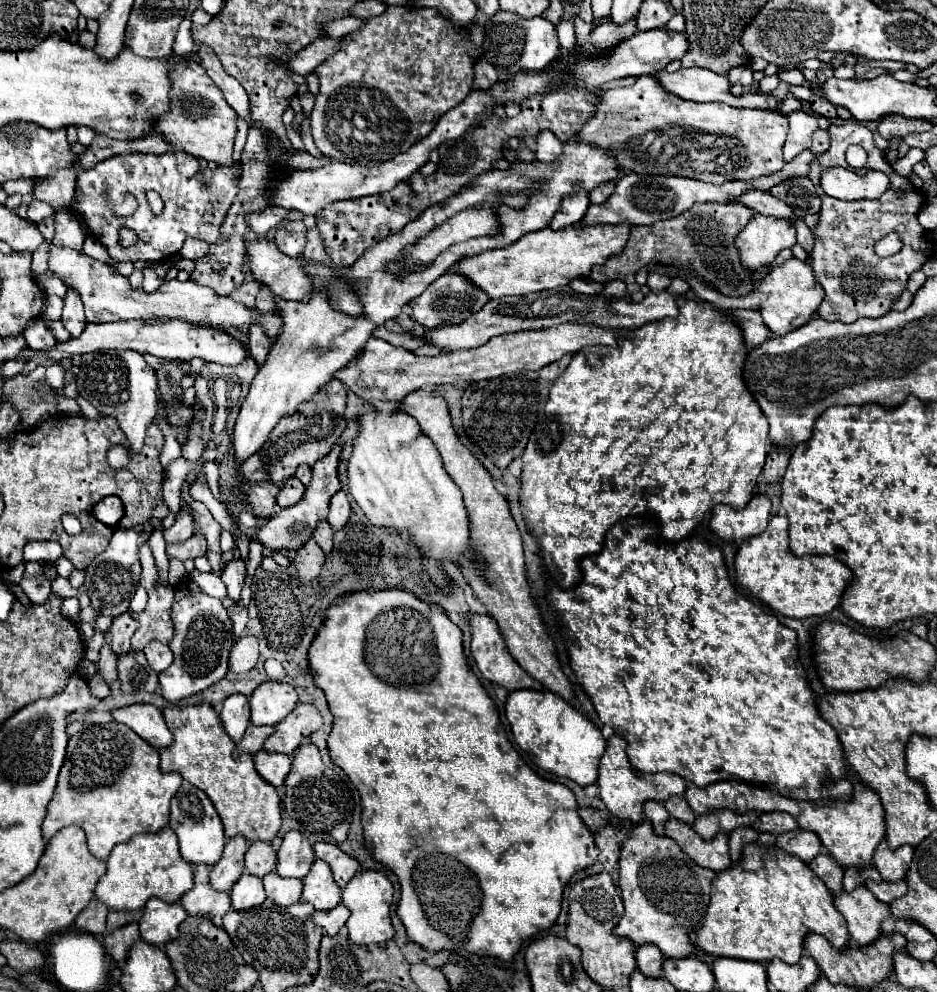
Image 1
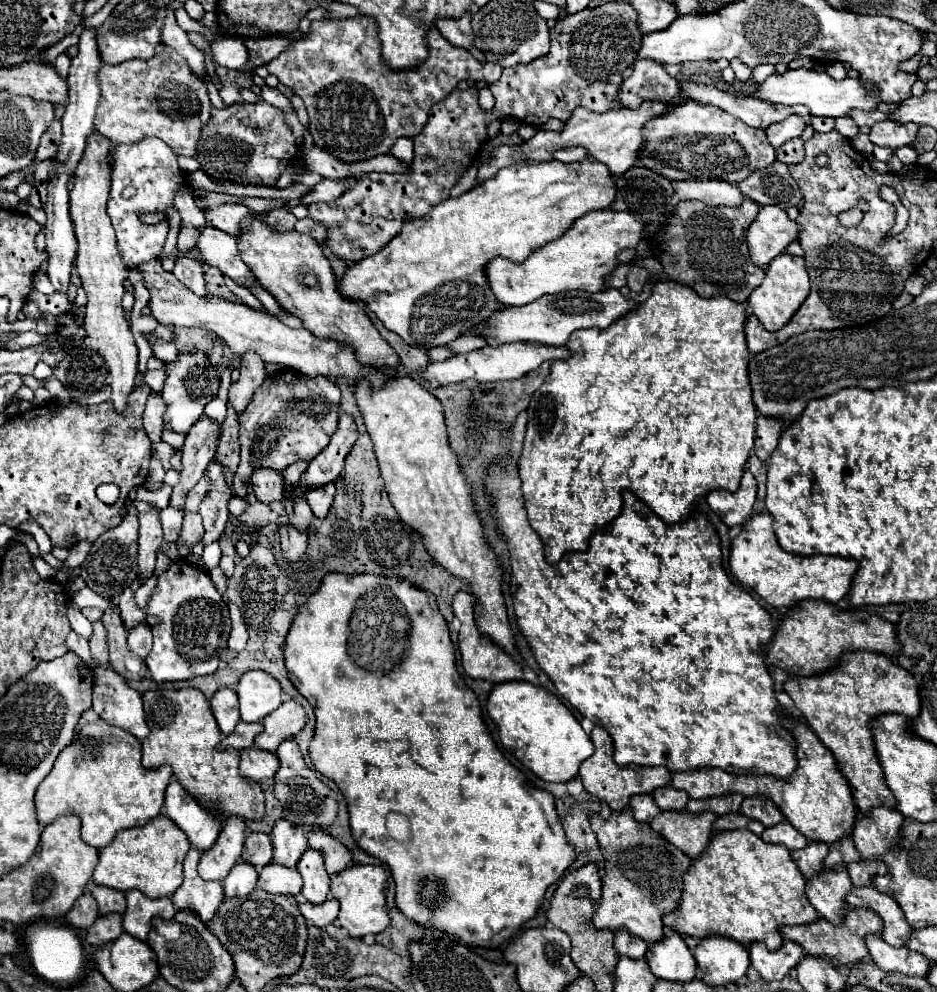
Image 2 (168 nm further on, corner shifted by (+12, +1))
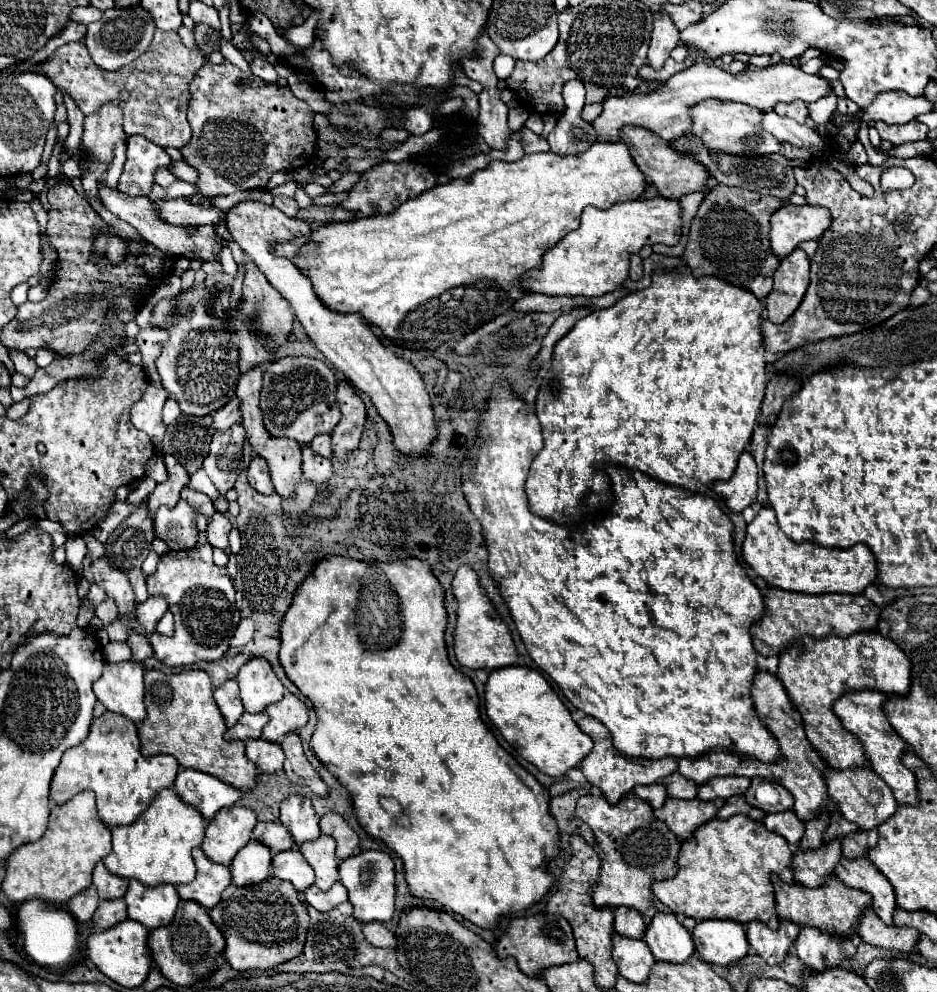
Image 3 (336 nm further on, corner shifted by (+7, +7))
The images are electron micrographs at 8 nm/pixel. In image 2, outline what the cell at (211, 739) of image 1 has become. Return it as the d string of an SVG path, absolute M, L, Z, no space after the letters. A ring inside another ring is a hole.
M184 687L176 691L146 691L142 695L150 735L142 739L142 765L146 769L170 765L176 779L200 803L220 809L224 815L238 815L254 821L264 815L264 793L256 781L248 781L238 771L238 751L218 751L222 731L210 711L210 703L202 691Z

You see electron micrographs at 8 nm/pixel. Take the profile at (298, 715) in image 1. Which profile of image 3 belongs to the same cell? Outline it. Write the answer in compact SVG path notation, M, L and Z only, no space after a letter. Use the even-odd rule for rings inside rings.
M287 693L279 703L269 705L267 709L269 723L263 727L263 739L279 741L283 735L293 733L309 721L309 709L293 693Z

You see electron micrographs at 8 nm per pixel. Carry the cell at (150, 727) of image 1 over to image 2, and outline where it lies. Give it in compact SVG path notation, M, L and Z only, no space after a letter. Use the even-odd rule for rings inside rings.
M110 667L94 669L94 705L92 709L110 725L144 739L150 731L144 719L142 695Z

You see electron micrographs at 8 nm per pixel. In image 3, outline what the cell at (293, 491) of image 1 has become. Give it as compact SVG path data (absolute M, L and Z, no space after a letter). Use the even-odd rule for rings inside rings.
M259 455L253 457L253 461L247 469L247 479L249 479L251 487L255 487L259 493L263 493L263 495L275 493L275 489L271 487L269 471L267 471L267 461L263 461Z

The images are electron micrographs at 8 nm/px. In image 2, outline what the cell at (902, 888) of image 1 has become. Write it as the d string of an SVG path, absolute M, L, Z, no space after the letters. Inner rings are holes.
M860 859L858 863L850 863L848 867L852 885L862 887L862 885L872 885L874 875L884 875L886 873L886 865L884 861L868 861L868 859Z

